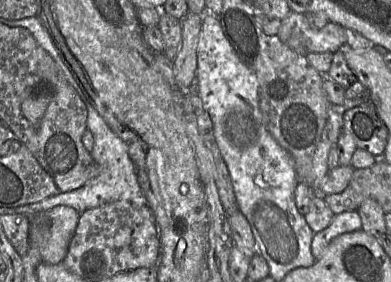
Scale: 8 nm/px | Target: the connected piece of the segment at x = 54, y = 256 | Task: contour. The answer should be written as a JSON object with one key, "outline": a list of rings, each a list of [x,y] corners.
{"outline":[[[58,205],[29,217],[29,245],[39,249],[42,263],[53,265],[63,261],[79,215],[70,206]]]}

